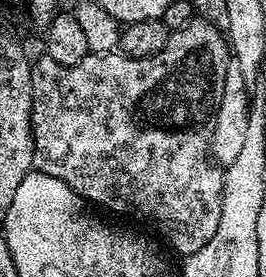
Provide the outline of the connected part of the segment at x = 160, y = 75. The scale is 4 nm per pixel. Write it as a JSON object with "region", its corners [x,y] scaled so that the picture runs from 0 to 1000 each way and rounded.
{"region":[[[722,61],[722,79],[692,87],[677,108],[647,105],[628,126],[628,155],[564,209],[459,213],[462,242],[447,253],[447,282],[417,296],[417,195],[350,195],[320,202],[305,231],[218,238],[203,217],[173,202],[117,242],[117,502],[124,505],[120,603],[150,614],[169,635],[199,635],[229,650],[331,733],[361,747],[391,744],[432,773],[481,773],[492,787],[526,787],[538,801],[583,816],[583,830],[673,913],[699,924],[741,910],[801,852],[827,794],[827,715],[838,704],[838,614],[801,581],[786,531],[793,523],[793,444],[816,379],[816,318],[846,289],[850,238],[861,220],[861,155],[842,112],[808,97],[805,76],[767,61]]]}

